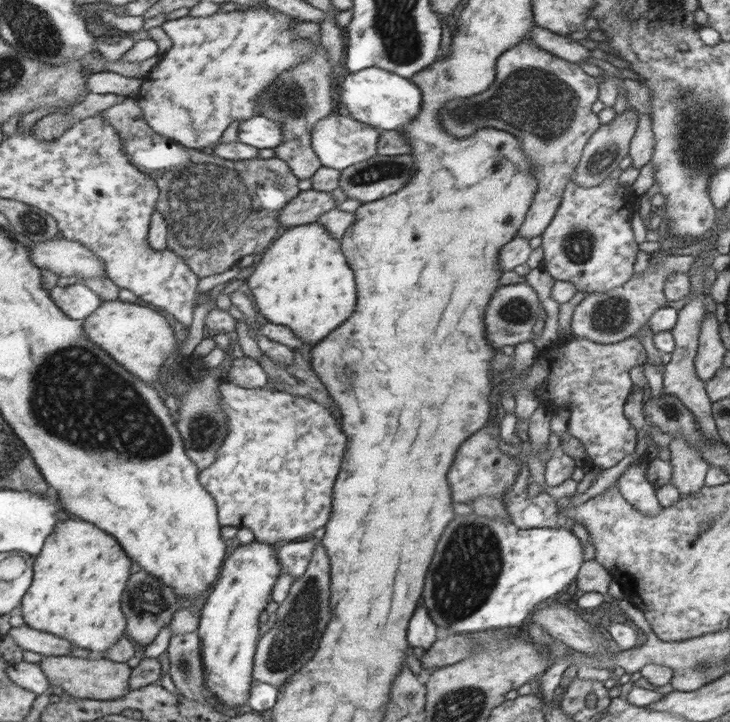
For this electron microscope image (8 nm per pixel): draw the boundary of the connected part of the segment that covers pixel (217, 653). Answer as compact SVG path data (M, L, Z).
M255 539L237 547L224 562L220 578L202 608L198 633L202 642L202 661L206 685L219 702L243 706L251 695L258 649L259 616L267 608L282 575L278 549L273 543Z

